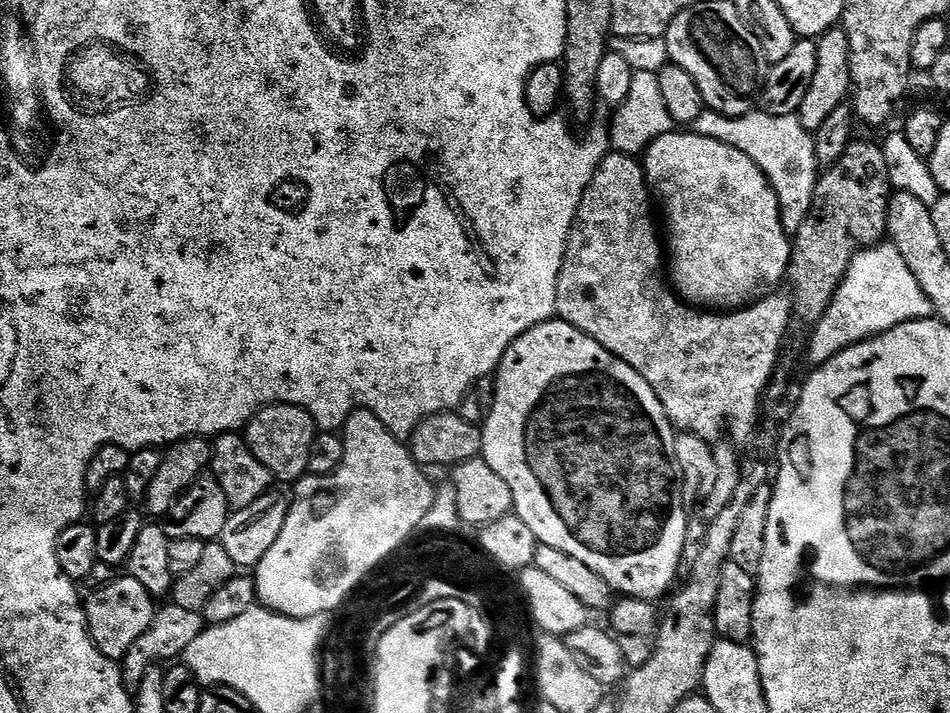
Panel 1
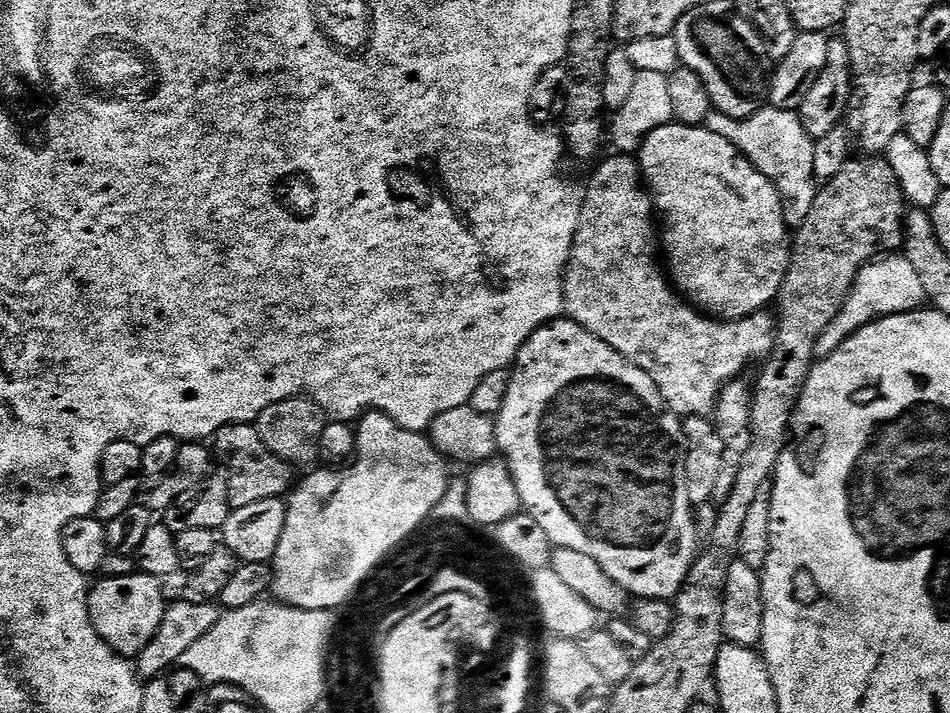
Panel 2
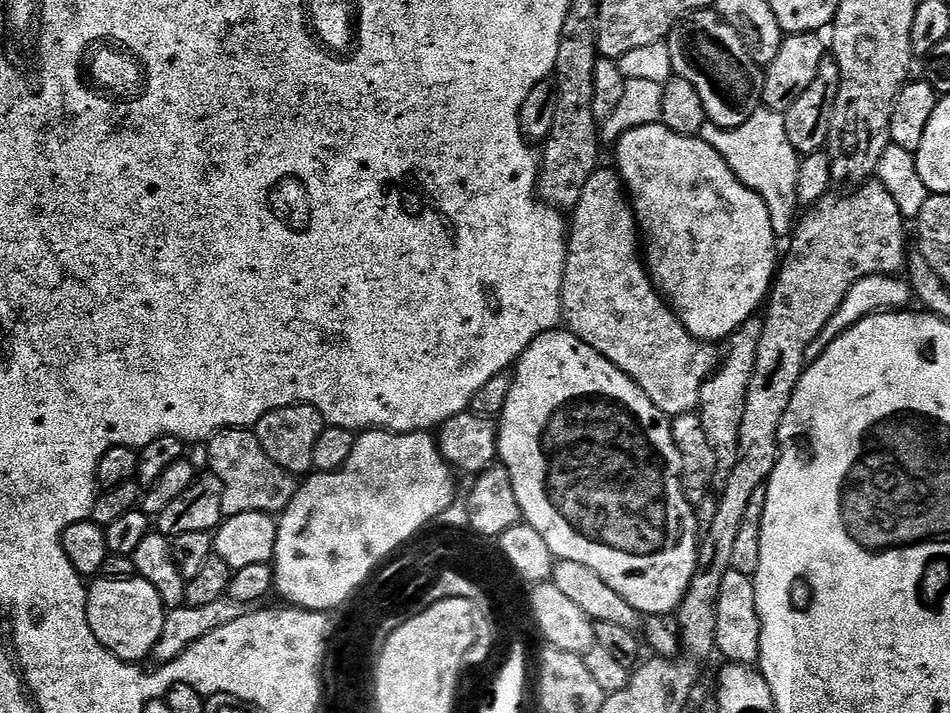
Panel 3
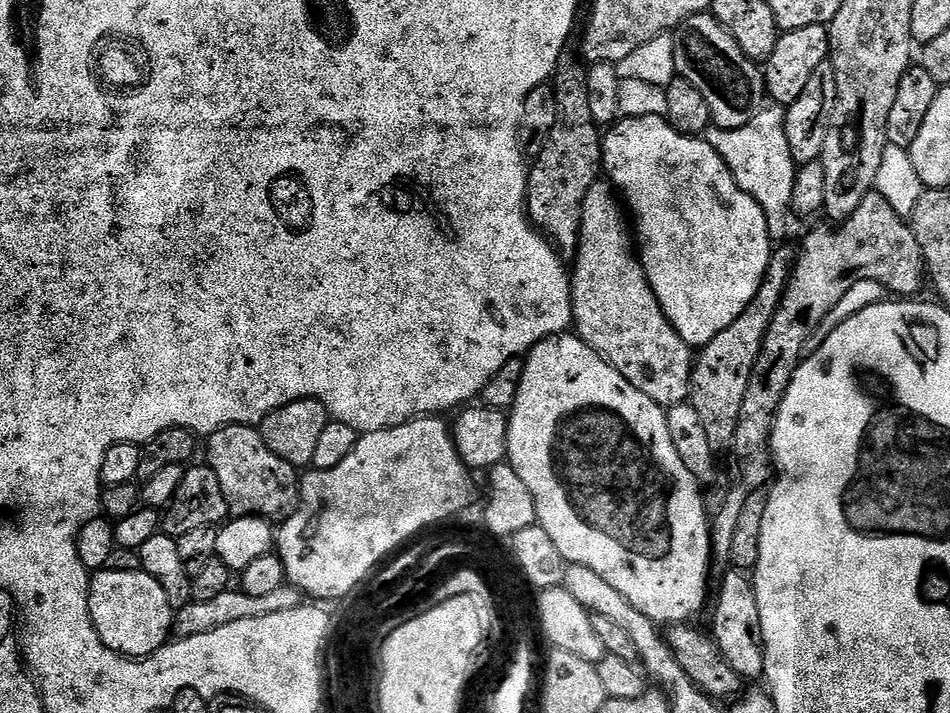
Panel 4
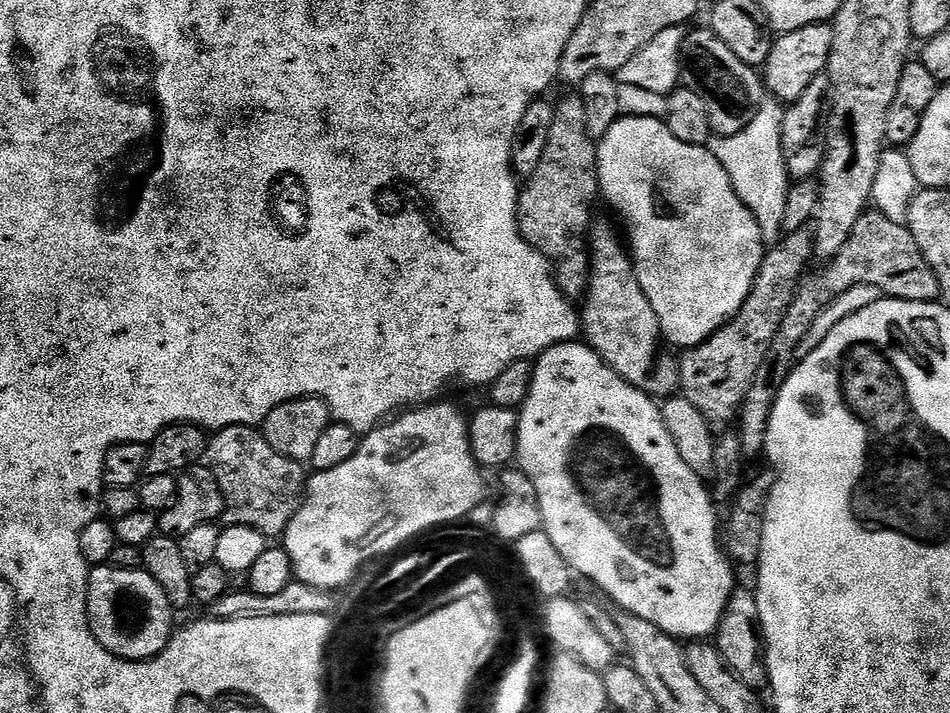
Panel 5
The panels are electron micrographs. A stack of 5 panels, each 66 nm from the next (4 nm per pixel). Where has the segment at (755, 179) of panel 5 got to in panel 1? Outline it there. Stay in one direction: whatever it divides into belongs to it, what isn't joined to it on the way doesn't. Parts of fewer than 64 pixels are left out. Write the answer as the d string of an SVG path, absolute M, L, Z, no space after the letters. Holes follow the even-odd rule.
M753 110L747 116L705 114L696 119L694 131L700 136L721 140L745 152L764 171L780 197L785 221L792 222L796 212L804 214L809 211L818 179L818 157L813 133L805 128L799 115L771 116L763 110Z

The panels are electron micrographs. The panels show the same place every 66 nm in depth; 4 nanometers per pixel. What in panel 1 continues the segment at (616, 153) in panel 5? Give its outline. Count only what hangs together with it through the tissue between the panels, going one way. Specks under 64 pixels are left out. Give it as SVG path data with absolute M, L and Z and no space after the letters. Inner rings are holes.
M673 130L649 145L642 163L651 191L664 199L668 211L666 252L670 257L670 284L681 301L704 310L735 310L747 308L779 289L776 287L780 280L782 284L792 263L793 241L784 229L780 197L764 171L745 152L721 140L700 136L694 130Z

